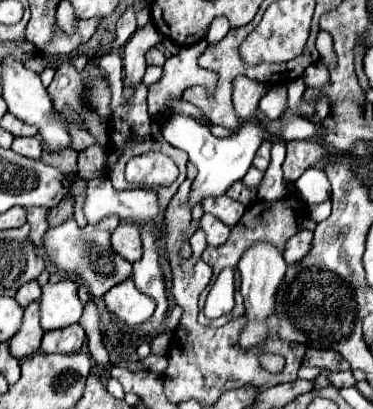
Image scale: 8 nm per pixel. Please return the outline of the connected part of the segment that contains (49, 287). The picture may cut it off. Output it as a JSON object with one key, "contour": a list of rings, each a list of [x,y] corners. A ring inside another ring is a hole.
{"contour":[[[62,279],[58,283],[46,283],[40,297],[40,315],[44,331],[64,329],[78,323],[82,315],[82,301],[78,299],[74,281]]]}

